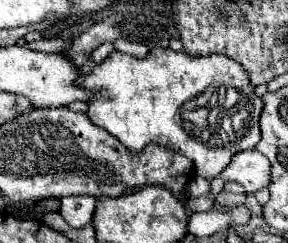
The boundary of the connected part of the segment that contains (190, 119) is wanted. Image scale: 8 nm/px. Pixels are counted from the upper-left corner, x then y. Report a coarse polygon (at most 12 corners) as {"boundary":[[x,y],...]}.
{"boundary":[[113,51],[75,83],[129,151],[209,181],[261,139],[227,55]]}

